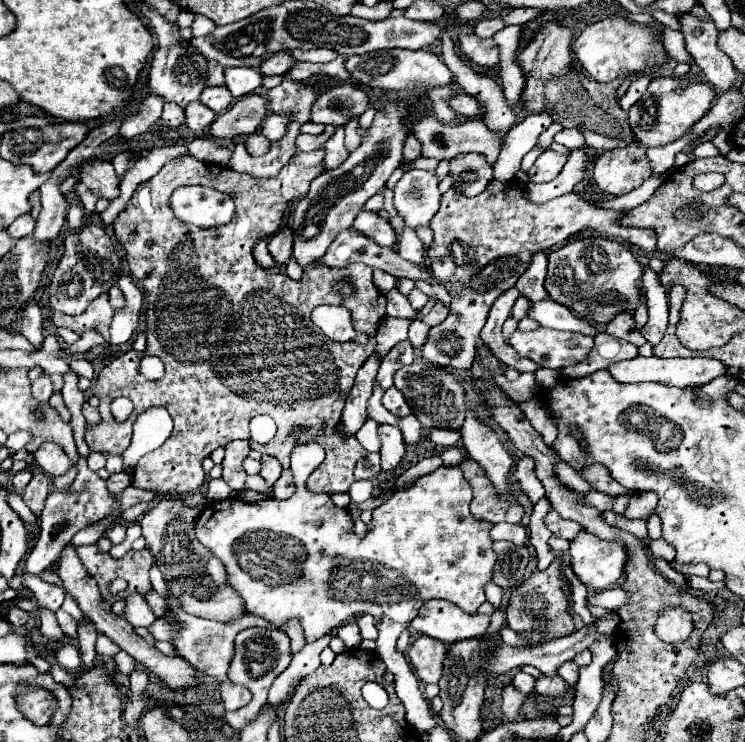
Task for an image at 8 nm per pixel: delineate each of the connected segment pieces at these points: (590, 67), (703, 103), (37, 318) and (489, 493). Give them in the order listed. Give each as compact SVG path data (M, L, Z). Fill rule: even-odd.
M607 16L605 20L589 24L579 34L579 38L573 40L571 50L575 54L577 66L581 66L587 72L587 76L597 82L611 82L623 70L631 70L631 72L653 70L669 60L669 54L663 48L661 36L657 32L653 32L645 24L635 24L621 16Z
M689 76L675 78L653 78L647 92L637 100L629 110L629 124L633 128L633 134L637 136L639 144L643 146L663 146L667 142L673 142L687 134L687 130L699 122L711 108L713 100L717 98L717 92L709 88L705 82L691 82Z
M29 300L25 310L23 310L23 320L21 320L21 334L35 346L39 348L43 342L43 318L41 318L41 310L37 306L35 300Z
M467 458L461 464L461 470L465 472L465 478L473 488L473 500L469 508L475 518L481 518L493 524L501 522L519 524L521 522L524 516L523 507L517 502L501 500L497 492L493 492L493 484L489 484L485 470L475 460Z

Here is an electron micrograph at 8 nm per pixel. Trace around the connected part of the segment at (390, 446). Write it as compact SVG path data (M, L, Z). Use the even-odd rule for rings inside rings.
M381 424L379 438L383 444L383 448L381 448L381 472L393 472L405 456L405 442L403 442L401 430L397 426Z

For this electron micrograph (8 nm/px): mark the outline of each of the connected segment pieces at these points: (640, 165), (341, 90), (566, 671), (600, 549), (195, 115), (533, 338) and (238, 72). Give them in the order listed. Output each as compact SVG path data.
M625 146L601 152L595 160L593 178L611 196L623 196L639 188L651 176L649 160L641 146Z
M343 82L321 94L313 106L313 122L345 126L369 108L369 96L353 82Z
M569 660L569 662L561 664L561 668L559 668L559 672L557 672L557 674L565 680L565 684L567 684L569 692L571 692L571 690L575 688L577 680L579 680L579 666L577 666L573 660Z
M585 532L571 540L569 554L575 574L593 590L603 590L615 584L627 564L625 544L607 542Z
M191 102L185 108L185 126L191 134L197 134L197 136L205 134L215 118L217 114L211 108L205 108L201 102Z
M537 328L533 332L515 330L509 336L509 344L521 356L531 358L539 366L559 370L585 360L593 348L593 338L579 332Z
M227 68L225 86L235 98L247 96L261 86L261 72L255 68Z

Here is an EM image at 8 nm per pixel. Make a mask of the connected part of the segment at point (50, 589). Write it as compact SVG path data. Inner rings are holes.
M23 570L23 576L27 576L27 580L23 580L23 586L27 586L33 592L33 596L37 598L37 602L41 606L47 606L53 612L57 612L61 608L65 599L63 588L47 584L39 576L29 576L29 574L25 574L25 570Z

